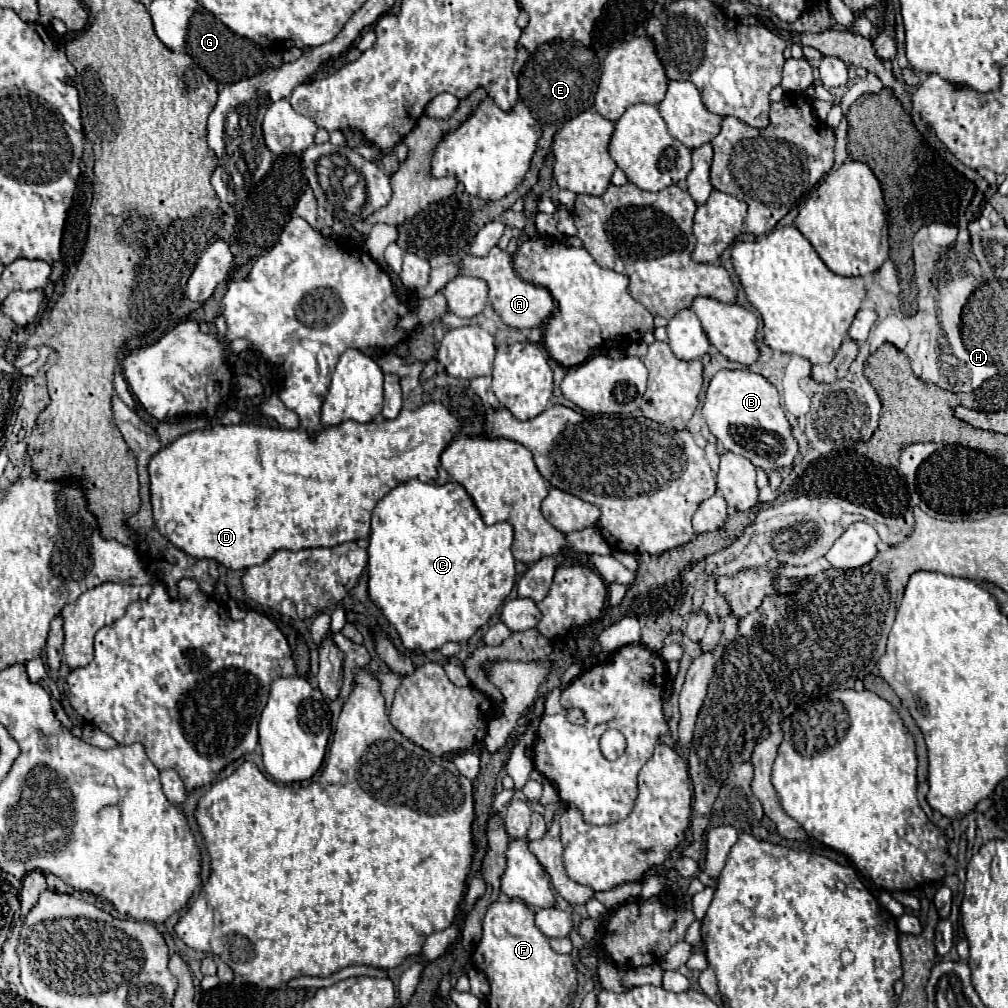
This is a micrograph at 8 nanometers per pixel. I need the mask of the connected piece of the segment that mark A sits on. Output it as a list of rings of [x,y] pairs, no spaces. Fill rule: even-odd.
[[[494,247],[490,255],[484,259],[474,259],[474,257],[464,255],[464,269],[460,271],[460,275],[472,275],[488,283],[488,289],[490,289],[488,299],[494,311],[500,315],[500,319],[510,327],[516,327],[516,329],[542,327],[548,321],[548,317],[556,311],[556,303],[552,295],[544,287],[522,281],[512,269],[512,257],[498,247]]]

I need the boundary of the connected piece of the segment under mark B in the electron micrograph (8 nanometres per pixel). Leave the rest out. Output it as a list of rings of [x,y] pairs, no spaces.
[[[718,371],[708,385],[702,413],[708,429],[726,451],[750,459],[754,467],[766,473],[792,467],[798,457],[798,441],[780,407],[778,391],[772,383],[766,383],[762,375],[750,371]]]

